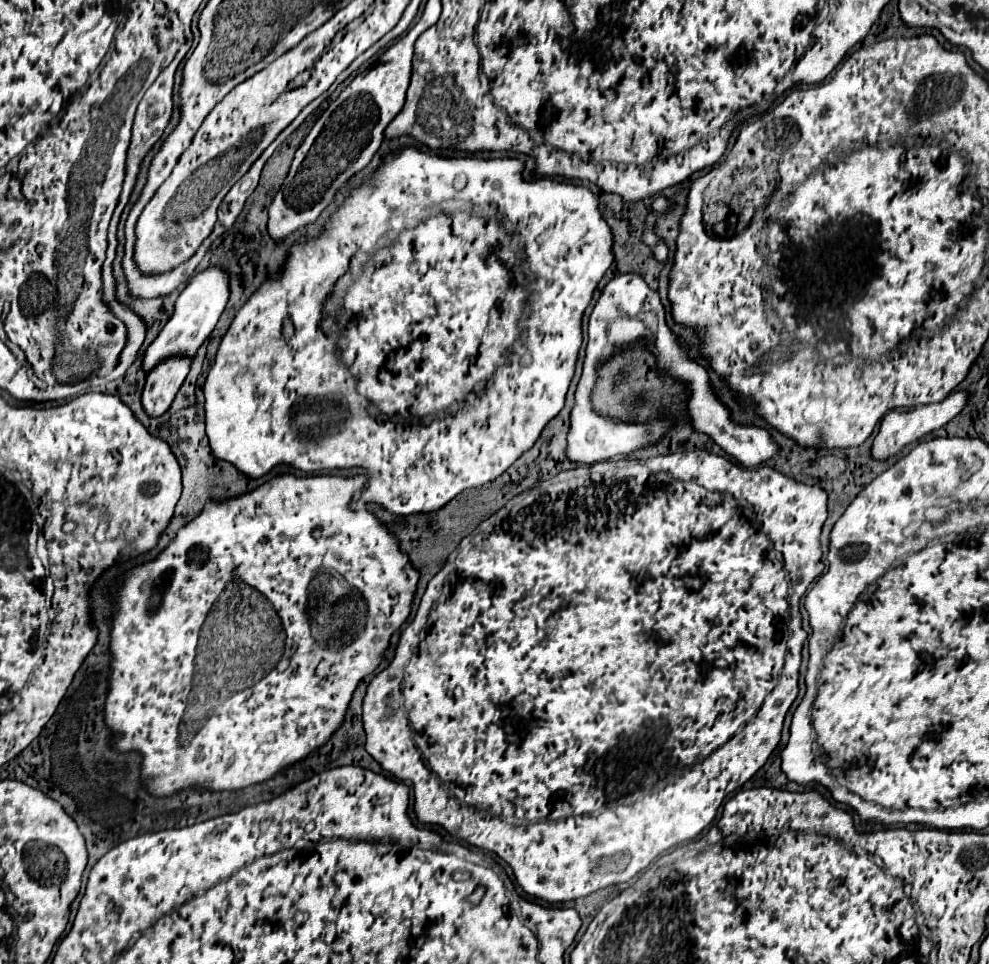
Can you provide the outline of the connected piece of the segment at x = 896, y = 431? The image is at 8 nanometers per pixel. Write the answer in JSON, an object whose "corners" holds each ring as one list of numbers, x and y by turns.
{"corners":[[959,390,959,392,951,392,945,400,937,402,937,404,927,404,927,406,919,406,919,408,913,408,913,410,907,410,907,412,897,412,897,410,891,410,883,422,881,422,881,430,879,434,875,436,873,440,873,446,871,446,871,452,873,452,873,458,875,460,887,460,895,454,899,454,907,444,923,438,925,434,931,434,933,430,939,430,941,426,945,426,947,422,951,422,963,408,965,404,969,402,969,392,967,390]]}

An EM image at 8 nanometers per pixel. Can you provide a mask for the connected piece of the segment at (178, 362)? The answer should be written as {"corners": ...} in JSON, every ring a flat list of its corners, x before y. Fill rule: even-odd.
{"corners":[[181,356,165,360,163,364,159,364,159,368,147,374,145,388,141,392,141,406,147,416,163,416,169,410,177,390,189,374,189,366,191,360]]}

